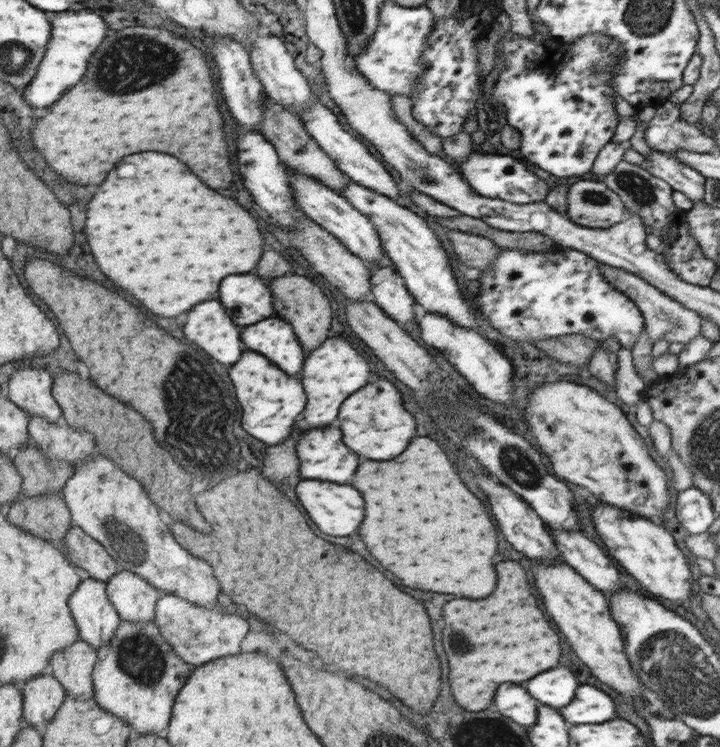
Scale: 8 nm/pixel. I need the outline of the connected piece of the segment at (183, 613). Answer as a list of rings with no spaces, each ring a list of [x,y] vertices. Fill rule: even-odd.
[[[164,594],[157,612],[156,624],[162,629],[163,635],[172,643],[178,655],[195,668],[222,657],[242,653],[244,640],[252,626],[242,616],[204,607],[176,594]]]

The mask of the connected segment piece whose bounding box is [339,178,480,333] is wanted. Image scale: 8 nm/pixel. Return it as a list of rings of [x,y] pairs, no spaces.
[[[348,178],[344,190],[340,192],[357,211],[366,215],[368,220],[374,223],[378,237],[382,241],[382,248],[393,262],[397,274],[403,278],[406,289],[414,297],[414,300],[422,312],[434,312],[440,316],[446,316],[452,324],[460,328],[468,328],[480,333],[480,324],[474,308],[468,304],[468,300],[462,294],[462,288],[452,272],[450,266],[450,254],[438,240],[436,232],[426,224],[424,218],[414,214],[407,207],[402,208],[396,202],[392,202],[388,196],[382,196],[374,190],[368,190],[363,185],[356,184]]]

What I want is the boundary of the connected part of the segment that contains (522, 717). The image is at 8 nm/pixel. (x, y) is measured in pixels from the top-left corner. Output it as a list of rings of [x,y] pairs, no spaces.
[[[504,684],[500,688],[500,700],[496,700],[496,708],[500,713],[512,718],[512,721],[530,728],[538,720],[538,699],[532,698],[526,688],[518,684]]]

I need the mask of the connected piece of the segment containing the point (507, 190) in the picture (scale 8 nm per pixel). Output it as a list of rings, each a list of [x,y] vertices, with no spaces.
[[[472,152],[464,162],[460,163],[462,176],[472,185],[476,193],[491,199],[502,199],[512,203],[533,203],[544,201],[550,188],[546,181],[538,177],[526,167],[526,163],[513,155],[502,155],[497,152],[482,154]]]

